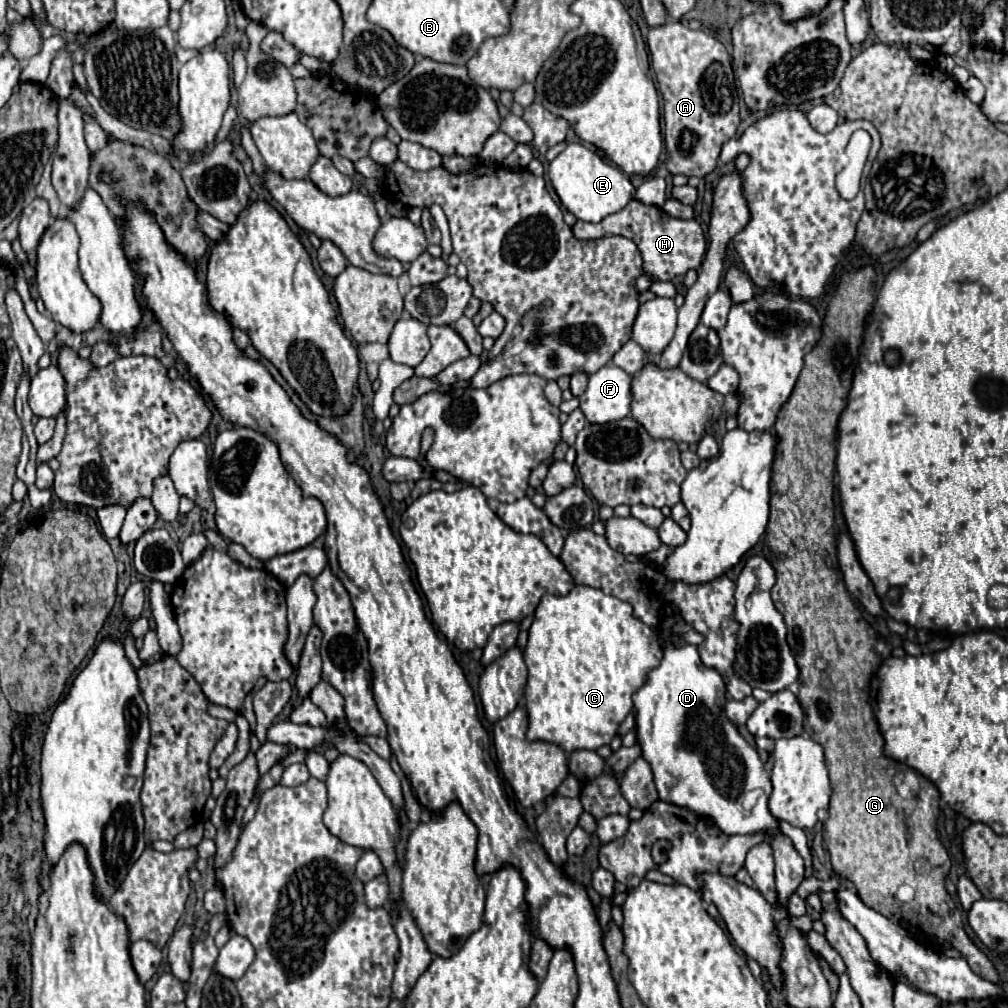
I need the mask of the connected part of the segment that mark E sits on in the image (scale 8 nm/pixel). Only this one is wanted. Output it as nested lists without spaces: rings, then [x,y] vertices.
[[[582,143],[566,145],[566,149],[554,161],[550,161],[548,177],[562,205],[576,215],[576,219],[586,223],[600,223],[604,217],[622,211],[634,197],[634,185],[630,183],[628,175],[606,163],[596,151],[584,147]]]

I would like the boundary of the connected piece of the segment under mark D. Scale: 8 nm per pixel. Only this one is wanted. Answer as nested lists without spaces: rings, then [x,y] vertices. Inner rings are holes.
[[[668,643],[660,665],[648,673],[646,683],[632,699],[642,757],[652,767],[662,801],[710,817],[726,835],[780,835],[780,825],[768,811],[770,773],[764,769],[758,751],[726,719],[724,679],[716,669],[700,663],[696,645],[676,647],[676,643]],[[754,789],[762,789],[764,797],[760,797],[758,807],[746,811],[742,807],[744,795]]]

